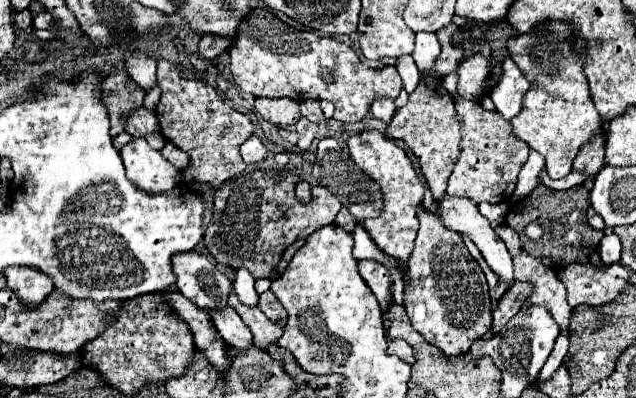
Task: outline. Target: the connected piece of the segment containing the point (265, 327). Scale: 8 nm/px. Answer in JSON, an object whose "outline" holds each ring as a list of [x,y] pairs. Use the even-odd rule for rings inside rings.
{"outline":[[[231,290],[229,294],[229,306],[241,316],[241,320],[249,326],[249,330],[253,332],[253,340],[257,348],[267,348],[271,342],[277,342],[279,336],[283,334],[283,328],[277,326],[275,322],[271,322],[257,306],[245,306],[237,294]]]}

